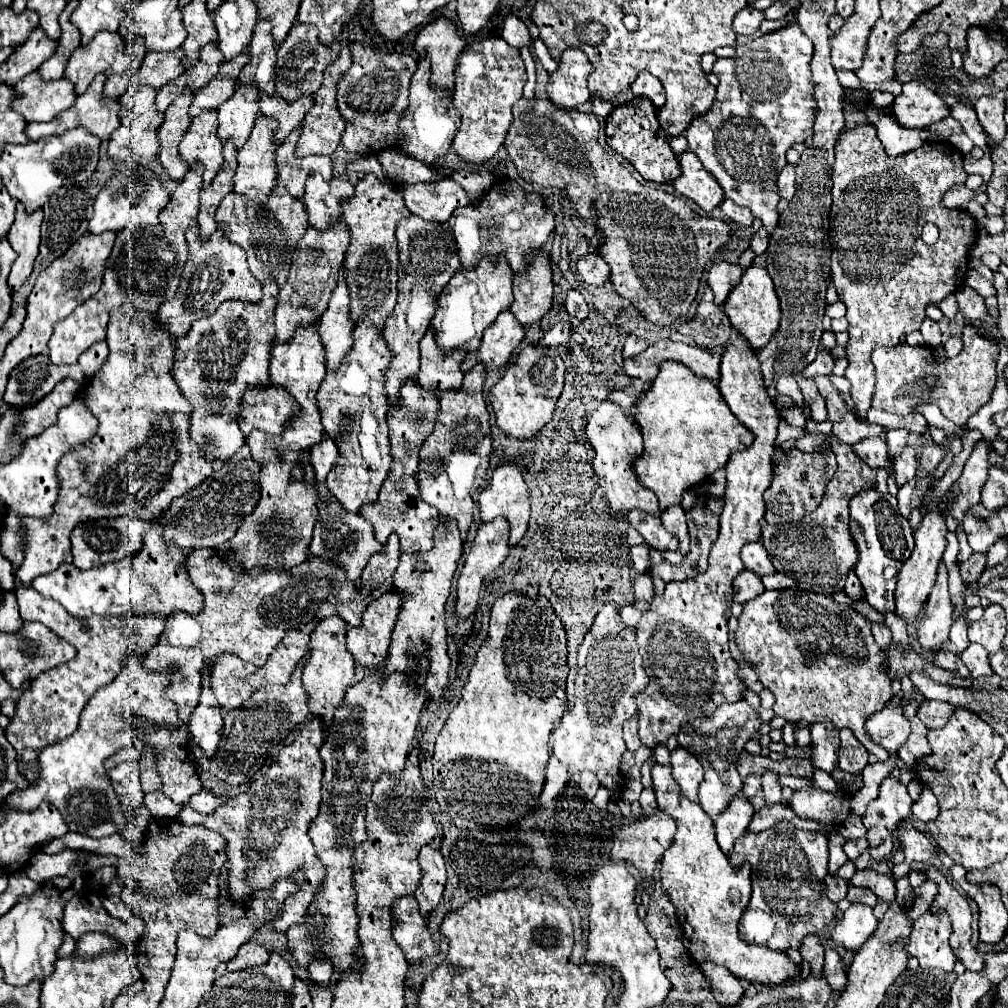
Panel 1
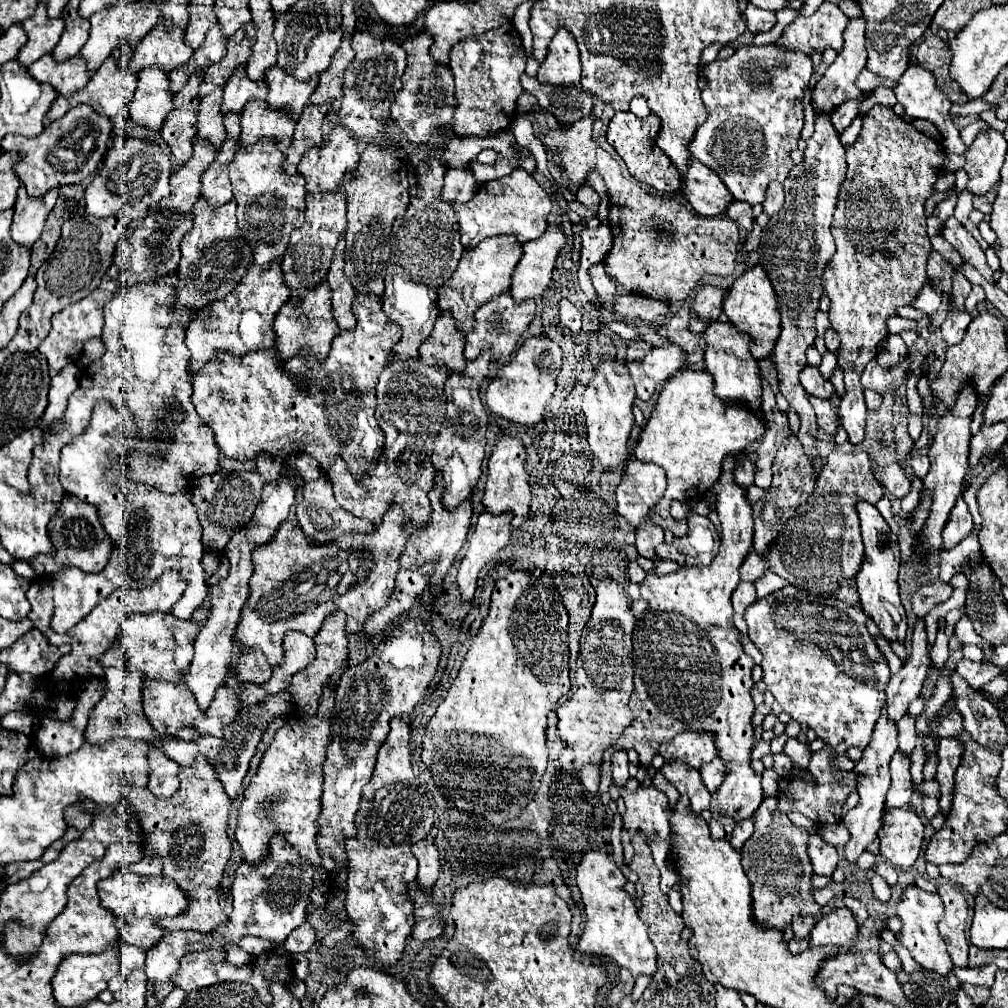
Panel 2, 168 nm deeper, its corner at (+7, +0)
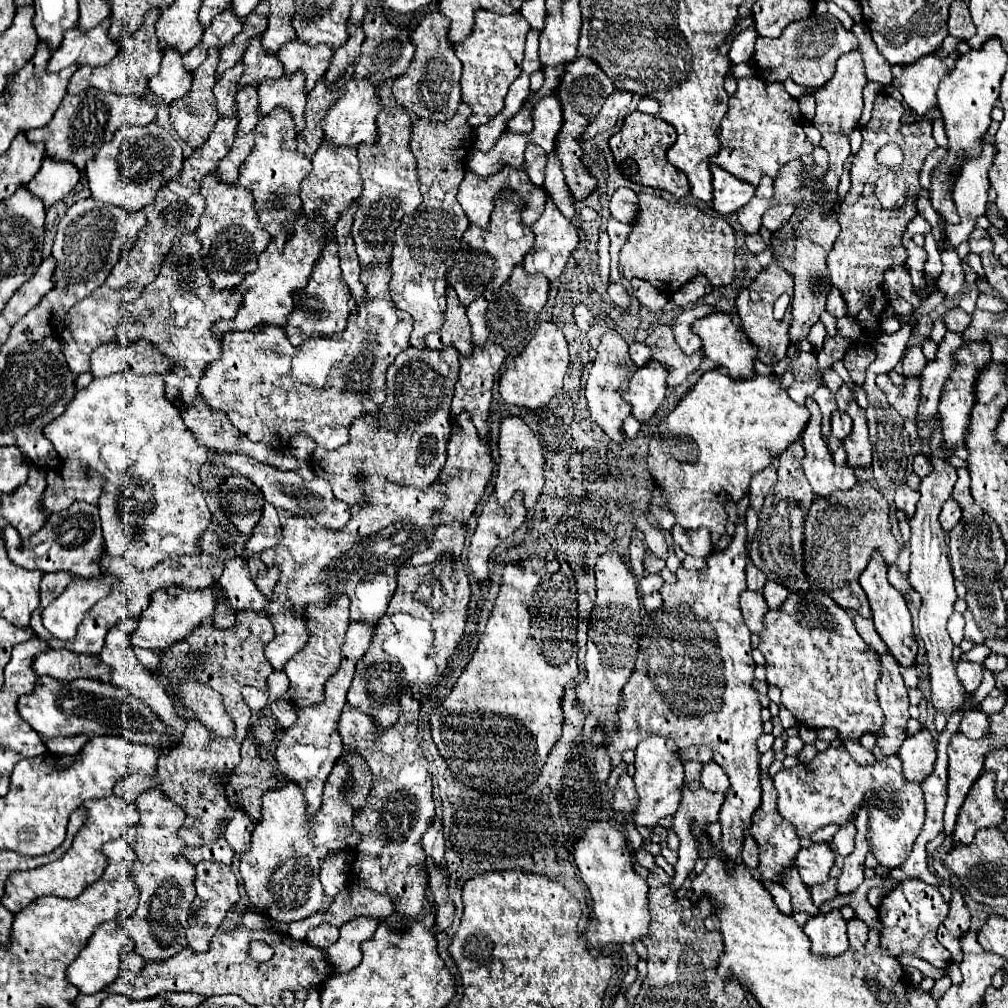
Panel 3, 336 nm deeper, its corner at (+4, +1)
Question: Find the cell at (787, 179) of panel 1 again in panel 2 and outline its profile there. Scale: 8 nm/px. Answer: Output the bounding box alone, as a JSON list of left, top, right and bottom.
[762,182,784,216]

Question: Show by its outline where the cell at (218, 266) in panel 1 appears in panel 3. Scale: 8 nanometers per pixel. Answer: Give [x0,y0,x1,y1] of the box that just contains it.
[195,173,269,291]

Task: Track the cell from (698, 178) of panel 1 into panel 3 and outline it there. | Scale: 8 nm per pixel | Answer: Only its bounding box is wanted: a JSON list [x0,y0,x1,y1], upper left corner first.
[711,165,755,215]

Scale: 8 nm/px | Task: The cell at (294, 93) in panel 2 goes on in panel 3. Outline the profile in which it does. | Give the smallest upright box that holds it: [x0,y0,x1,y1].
[277,41,331,93]

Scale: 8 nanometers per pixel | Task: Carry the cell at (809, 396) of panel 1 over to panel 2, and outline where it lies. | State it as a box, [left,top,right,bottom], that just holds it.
[810,396,840,434]

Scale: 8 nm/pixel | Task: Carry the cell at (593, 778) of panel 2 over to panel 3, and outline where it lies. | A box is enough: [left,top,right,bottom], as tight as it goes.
[595,749,611,783]

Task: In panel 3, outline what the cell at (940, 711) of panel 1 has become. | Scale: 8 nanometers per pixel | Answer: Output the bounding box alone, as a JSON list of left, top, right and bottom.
[959,709,987,739]

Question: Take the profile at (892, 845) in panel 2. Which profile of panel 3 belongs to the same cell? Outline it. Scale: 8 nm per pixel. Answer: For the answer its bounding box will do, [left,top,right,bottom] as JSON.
[773,747,925,869]

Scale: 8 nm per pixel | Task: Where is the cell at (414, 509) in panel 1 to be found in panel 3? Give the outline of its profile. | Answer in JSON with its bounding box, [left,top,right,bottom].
[311,347,459,505]

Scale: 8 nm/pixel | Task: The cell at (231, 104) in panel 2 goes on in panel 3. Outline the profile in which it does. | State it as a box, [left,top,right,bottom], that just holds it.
[239,37,283,91]

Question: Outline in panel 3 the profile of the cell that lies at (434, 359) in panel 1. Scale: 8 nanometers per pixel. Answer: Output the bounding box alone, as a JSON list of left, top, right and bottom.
[427,289,473,357]

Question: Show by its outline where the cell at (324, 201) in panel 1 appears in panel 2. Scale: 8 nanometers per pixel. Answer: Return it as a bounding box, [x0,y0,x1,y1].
[298,126,360,194]

